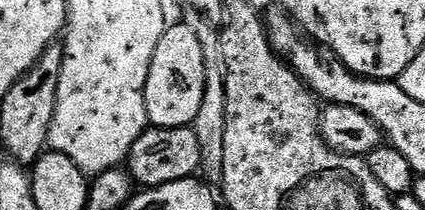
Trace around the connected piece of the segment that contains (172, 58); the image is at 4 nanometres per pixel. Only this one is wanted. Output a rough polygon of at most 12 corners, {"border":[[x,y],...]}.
{"border":[[172,24],[144,87],[157,129],[190,126],[207,76],[199,33]]}

